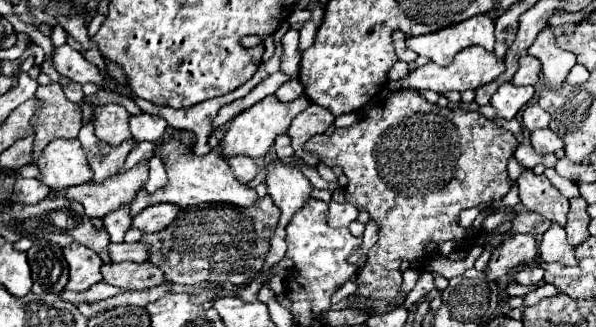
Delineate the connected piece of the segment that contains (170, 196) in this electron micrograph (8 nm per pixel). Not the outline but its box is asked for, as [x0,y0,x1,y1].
[131,141,257,215]

